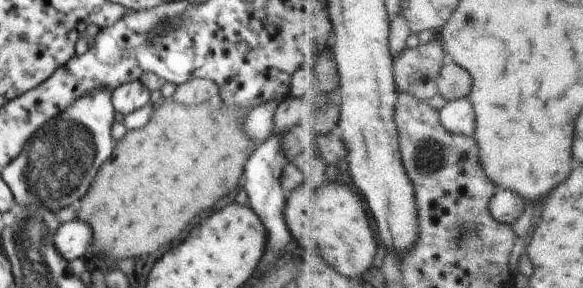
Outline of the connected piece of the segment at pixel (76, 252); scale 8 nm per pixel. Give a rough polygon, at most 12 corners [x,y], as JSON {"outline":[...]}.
{"outline":[[82,220],[62,223],[53,248],[71,262],[84,258],[92,230]]}

